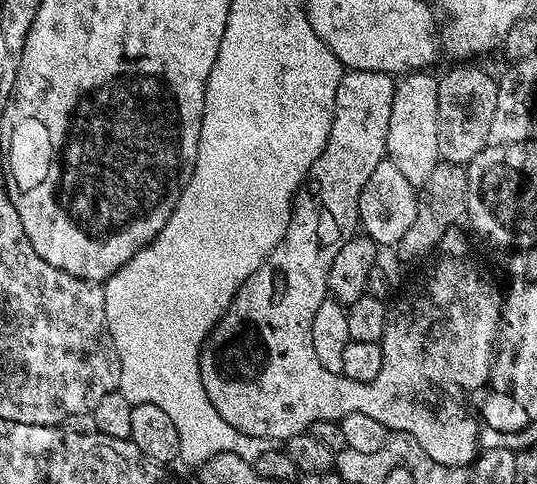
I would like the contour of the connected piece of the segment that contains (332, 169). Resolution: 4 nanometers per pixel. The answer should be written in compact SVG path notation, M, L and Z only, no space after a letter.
M345 71L344 77L340 79L338 94L334 98L334 118L330 126L330 138L326 142L318 162L314 162L314 166L310 166L310 174L304 179L303 186L296 191L296 199L292 201L290 226L286 226L286 234L282 238L282 242L278 242L278 246L274 246L274 250L264 259L262 266L258 266L246 278L244 284L237 290L236 297L230 302L227 310L224 311L224 317L216 323L216 329L209 334L208 340L204 344L204 349L200 351L200 373L202 374L202 386L206 390L206 398L210 398L214 410L218 410L218 414L222 418L226 418L226 422L230 422L230 426L234 426L242 434L254 437L255 440L261 442L269 442L268 440L285 442L295 436L307 433L315 423L332 422L337 419L336 380L338 380L338 376L337 373L326 370L318 362L318 356L314 354L314 338L312 337L314 314L318 314L318 306L322 306L322 302L329 295L328 275L330 274L330 266L334 266L334 257L338 255L338 250L342 250L342 246L346 246L349 240L353 239L355 232L352 231L357 231L360 223L358 198L362 194L362 186L366 186L366 182L370 179L370 174L374 174L374 166L378 166L386 158L388 150L386 134L390 130L390 102L394 102L395 89L396 85L389 73Z

